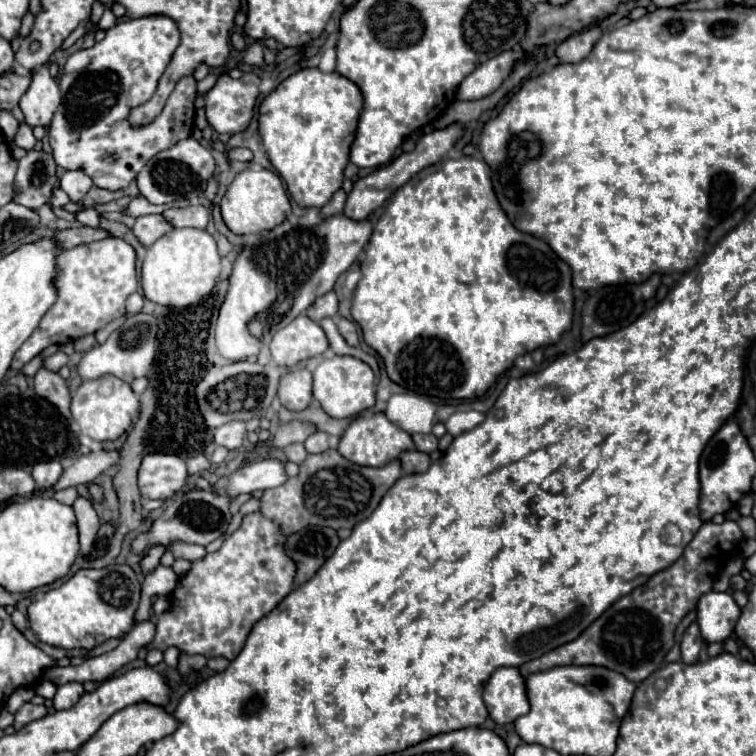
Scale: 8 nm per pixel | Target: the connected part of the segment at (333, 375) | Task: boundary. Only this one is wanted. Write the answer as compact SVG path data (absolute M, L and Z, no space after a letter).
M331 356L313 368L313 398L333 418L349 418L375 404L373 370L353 356Z

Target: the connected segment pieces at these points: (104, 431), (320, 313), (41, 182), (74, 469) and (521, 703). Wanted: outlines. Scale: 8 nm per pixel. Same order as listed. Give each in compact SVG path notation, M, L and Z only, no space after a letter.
M101 376L83 382L73 394L73 402L71 402L71 416L79 426L81 434L99 442L117 440L131 426L137 412L139 412L139 400L135 392L127 382L119 380L117 376Z
M327 292L323 296L319 296L309 308L307 308L307 316L315 322L319 322L321 318L327 318L327 316L335 316L337 314L337 308L339 308L339 300L337 300L337 294L335 292Z
M43 150L27 152L17 166L13 200L25 208L39 208L49 204L51 190L57 182L57 164L53 154Z
M95 450L87 456L79 456L73 460L73 464L69 468L63 470L63 476L59 478L59 482L53 488L61 490L61 488L69 488L69 486L89 484L109 466L113 466L117 458L119 458L119 450L113 450L113 452Z
M497 668L487 682L483 702L497 724L515 722L529 712L525 680L517 668Z

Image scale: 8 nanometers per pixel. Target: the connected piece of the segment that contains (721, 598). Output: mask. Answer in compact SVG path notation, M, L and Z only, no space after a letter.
M707 592L697 604L697 622L707 642L723 642L731 636L741 608L727 592Z

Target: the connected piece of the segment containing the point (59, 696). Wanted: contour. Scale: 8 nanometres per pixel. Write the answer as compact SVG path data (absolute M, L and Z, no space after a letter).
M69 682L57 688L57 694L53 698L55 710L69 710L83 694L83 686L79 682Z

